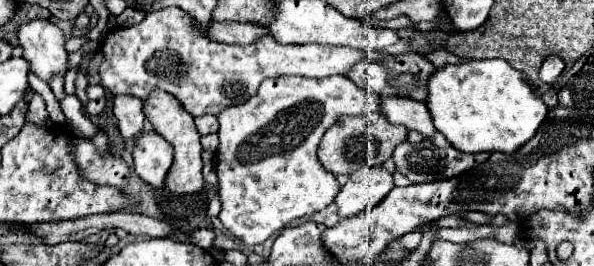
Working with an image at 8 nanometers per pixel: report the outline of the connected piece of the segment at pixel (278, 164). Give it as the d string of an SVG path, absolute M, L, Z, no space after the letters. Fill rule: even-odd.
M285 75L265 79L255 97L243 105L223 109L219 113L219 149L217 149L217 175L221 185L221 223L239 237L245 245L257 245L273 233L285 229L291 221L311 217L325 209L339 193L339 183L333 173L325 171L317 159L317 145L323 133L339 119L339 115L367 115L381 113L381 97L361 89L349 77L323 77L309 79L301 75Z

